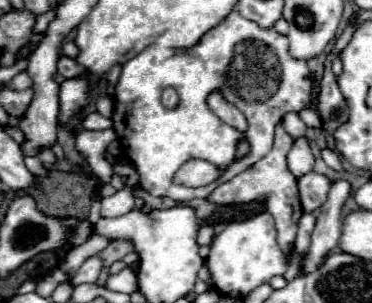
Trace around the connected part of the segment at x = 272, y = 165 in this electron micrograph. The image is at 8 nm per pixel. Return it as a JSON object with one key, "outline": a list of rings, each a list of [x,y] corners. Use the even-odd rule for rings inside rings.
{"outline":[[[279,124],[277,130],[275,130],[273,150],[267,156],[263,156],[259,162],[255,162],[251,168],[247,168],[245,172],[237,174],[229,182],[219,184],[209,196],[209,200],[215,202],[215,204],[241,204],[241,202],[251,202],[251,200],[265,200],[267,212],[275,218],[277,244],[281,246],[281,250],[285,254],[289,252],[289,248],[295,242],[297,224],[299,224],[299,218],[303,214],[303,208],[301,208],[301,202],[299,202],[299,192],[297,192],[297,178],[287,168],[287,154],[291,150],[291,146],[293,146],[293,138]]]}

